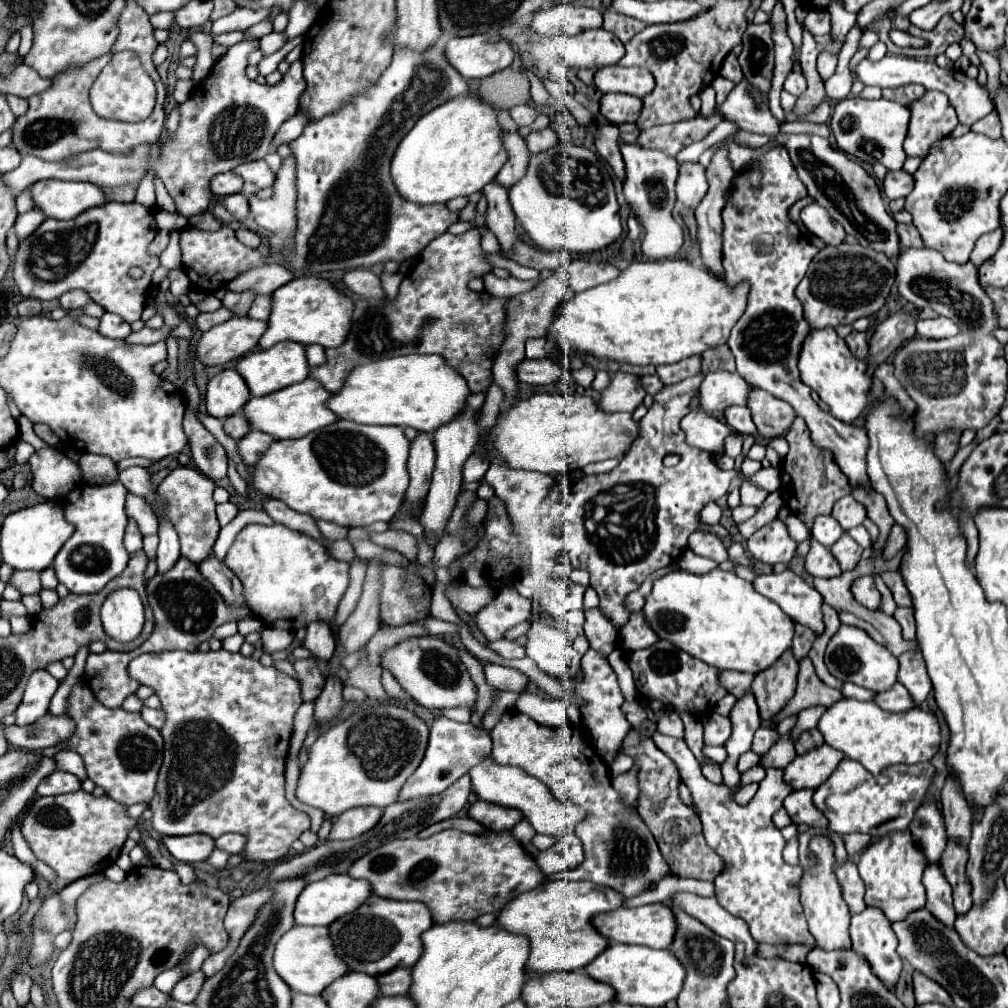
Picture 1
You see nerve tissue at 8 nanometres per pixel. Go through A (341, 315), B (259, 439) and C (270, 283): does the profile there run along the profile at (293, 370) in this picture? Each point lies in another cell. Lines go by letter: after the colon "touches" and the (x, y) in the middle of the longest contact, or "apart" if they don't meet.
A: touches (283, 341)
B: apart
C: apart

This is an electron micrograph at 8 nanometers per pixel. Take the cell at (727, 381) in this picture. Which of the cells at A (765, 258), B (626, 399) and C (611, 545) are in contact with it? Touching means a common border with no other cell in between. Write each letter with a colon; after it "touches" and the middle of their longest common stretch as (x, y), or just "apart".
A: touches (743, 378)
B: apart
C: touches (700, 382)

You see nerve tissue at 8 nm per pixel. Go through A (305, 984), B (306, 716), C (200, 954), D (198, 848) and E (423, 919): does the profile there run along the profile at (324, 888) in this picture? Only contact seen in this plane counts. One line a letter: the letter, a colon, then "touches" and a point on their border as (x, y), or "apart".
A: touches (312, 925)
B: apart
C: apart
D: apart
E: touches (351, 912)

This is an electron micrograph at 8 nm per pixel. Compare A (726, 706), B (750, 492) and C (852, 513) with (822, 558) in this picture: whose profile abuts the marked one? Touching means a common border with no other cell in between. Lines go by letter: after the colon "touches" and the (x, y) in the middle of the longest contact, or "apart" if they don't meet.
A: apart
B: apart
C: apart

